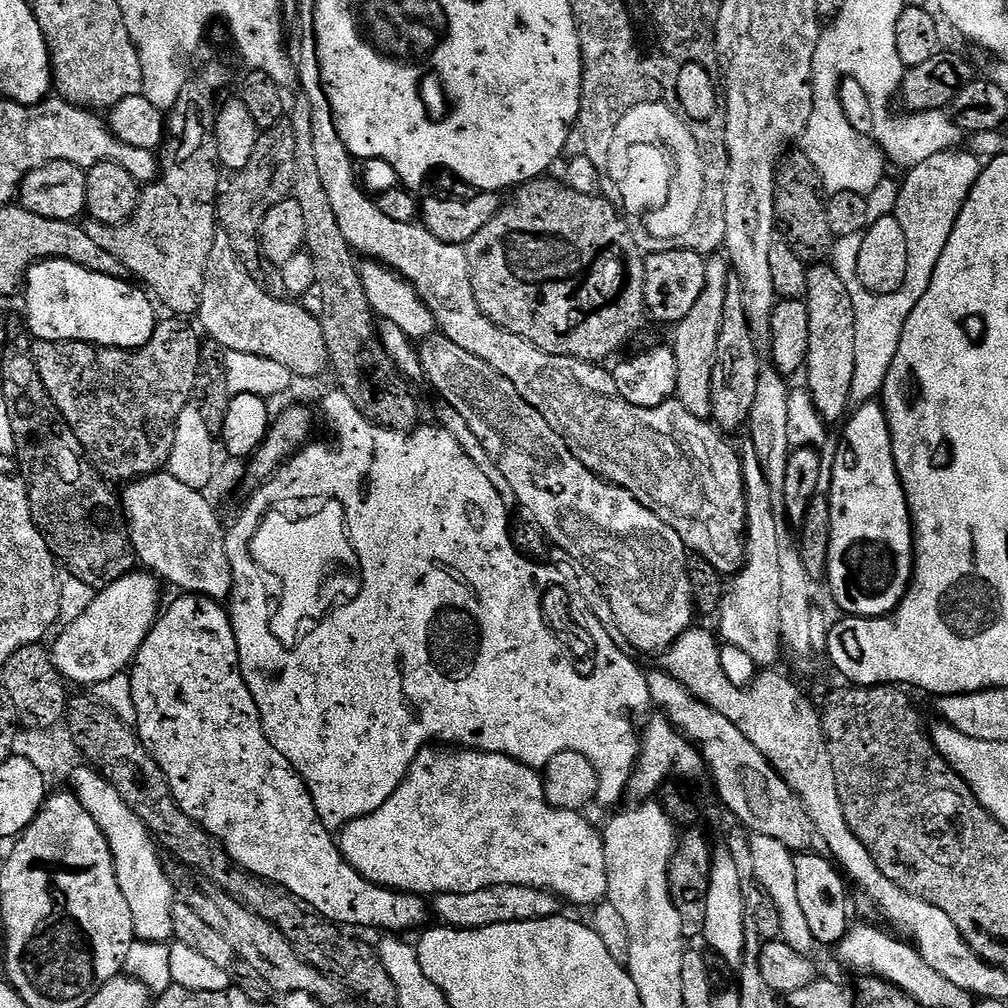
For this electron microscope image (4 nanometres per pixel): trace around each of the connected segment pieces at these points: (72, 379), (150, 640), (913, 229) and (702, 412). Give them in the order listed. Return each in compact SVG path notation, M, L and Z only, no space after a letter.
M180 318L161 319L156 332L144 348L104 348L101 344L83 344L81 340L36 340L32 359L50 394L64 416L64 421L84 447L88 463L109 482L135 482L153 476L167 465L174 446L175 428L183 408L191 405L192 391L197 391L196 376L200 373L202 340Z
M206 596L177 597L157 619L130 668L140 743L163 770L176 804L223 844L237 869L284 889L333 924L381 928L384 934L408 934L404 932L411 928L423 929L429 923L428 916L430 920L429 901L411 892L382 888L358 875L340 853L337 837L318 818L306 782L268 740L256 699L240 670L236 628L225 605Z
M951 150L942 152L928 158L918 166L911 167L907 171L906 180L900 186L900 194L895 210L895 217L899 225L903 227L903 234L906 235L907 246L907 274L898 292L890 295L879 295L872 292L859 278L859 258L862 252L863 233L837 237L833 241L830 253L830 264L838 274L838 278L845 283L846 289L850 293L850 300L854 307L855 320L855 368L854 379L851 387L852 404L859 406L871 403L884 388L885 380L888 377L889 369L892 366L901 345L901 336L905 330L905 324L913 313L915 306L918 306L933 281L934 272L937 269L939 258L946 248L950 234L953 233L954 222L957 221L958 214L962 206L969 198L970 190L973 189L974 182L980 177L982 167L981 159L975 157L967 150Z
M723 255L720 256L707 257L706 290L702 292L702 298L698 298L697 305L687 318L675 325L676 344L671 345L672 353L676 355L678 362L678 386L675 399L700 420L708 420L712 414L712 379L718 358L718 338L722 330L722 318L730 304L728 301L730 264Z

